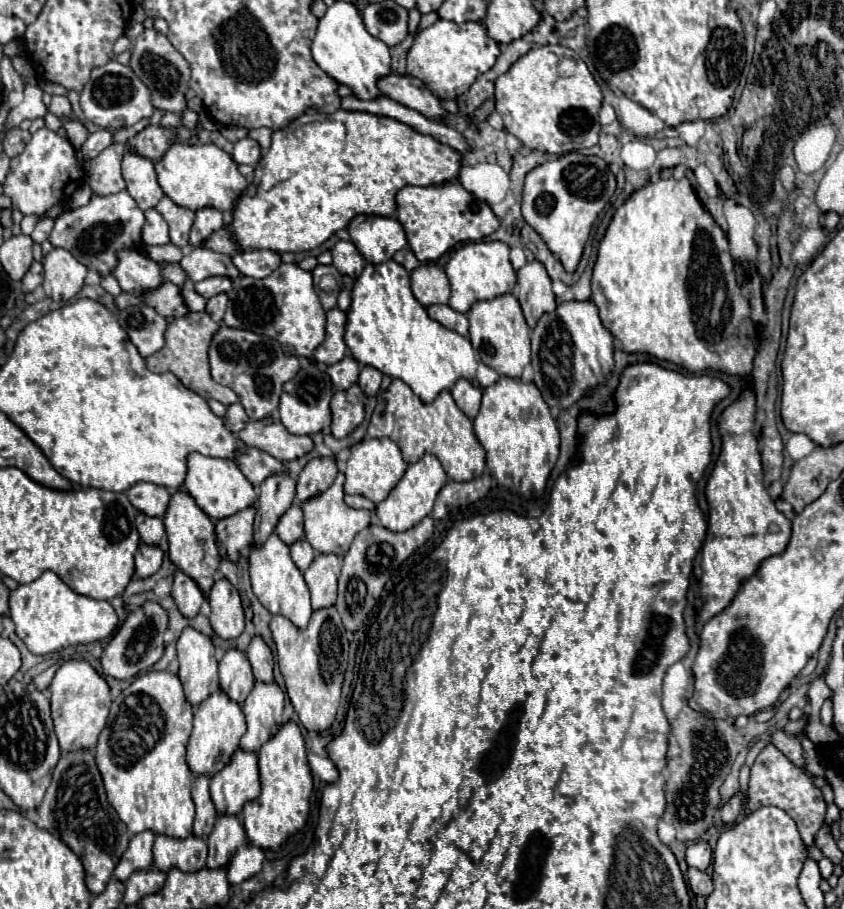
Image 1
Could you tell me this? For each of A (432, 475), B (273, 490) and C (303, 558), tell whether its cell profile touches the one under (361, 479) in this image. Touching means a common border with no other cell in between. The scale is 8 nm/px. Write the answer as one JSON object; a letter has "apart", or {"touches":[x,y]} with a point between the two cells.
{"A":{"touches":[394,486]},"B":"apart","C":"apart"}

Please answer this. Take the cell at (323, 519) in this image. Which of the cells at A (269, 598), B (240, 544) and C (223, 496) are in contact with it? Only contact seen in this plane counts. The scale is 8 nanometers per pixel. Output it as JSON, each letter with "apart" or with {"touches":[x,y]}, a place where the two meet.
{"A":"apart","B":"apart","C":"apart"}

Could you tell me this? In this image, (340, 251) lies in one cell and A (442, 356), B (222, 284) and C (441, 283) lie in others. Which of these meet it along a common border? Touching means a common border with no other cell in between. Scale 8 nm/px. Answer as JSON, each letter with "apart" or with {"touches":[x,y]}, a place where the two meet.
{"A":{"touches":[360,272]},"B":"apart","C":"apart"}

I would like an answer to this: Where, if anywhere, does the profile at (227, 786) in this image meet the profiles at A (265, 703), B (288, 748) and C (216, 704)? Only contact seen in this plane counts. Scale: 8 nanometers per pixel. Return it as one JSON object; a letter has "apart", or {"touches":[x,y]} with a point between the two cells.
{"A":{"touches":[246,750]},"B":{"touches":[259,785]},"C":{"touches":[226,762]}}

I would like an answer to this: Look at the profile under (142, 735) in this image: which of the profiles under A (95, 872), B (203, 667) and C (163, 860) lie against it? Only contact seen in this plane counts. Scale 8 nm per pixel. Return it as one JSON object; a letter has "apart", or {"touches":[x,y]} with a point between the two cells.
{"A":{"touches":[106,794]},"B":{"touches":[183,690]},"C":{"touches":[173,835]}}

